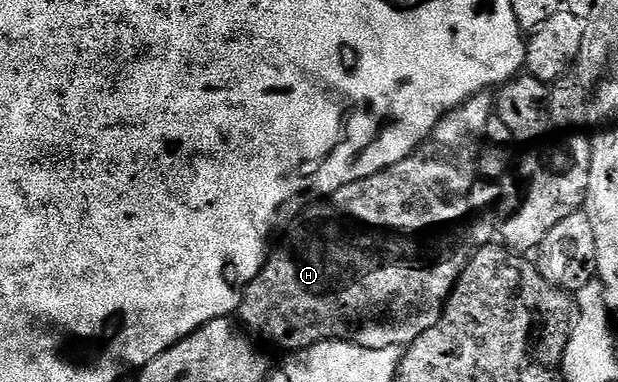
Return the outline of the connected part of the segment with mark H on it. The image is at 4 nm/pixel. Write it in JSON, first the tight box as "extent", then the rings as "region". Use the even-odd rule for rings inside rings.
{"extent":[237,93,496,352],"region":[[[493,93],[473,94],[464,104],[460,104],[454,110],[449,110],[438,121],[433,132],[409,156],[400,160],[400,164],[392,164],[392,168],[384,168],[364,180],[356,180],[331,194],[321,204],[315,205],[313,207],[314,215],[311,218],[303,217],[301,219],[302,226],[295,225],[285,231],[287,234],[286,239],[282,242],[282,247],[279,250],[277,247],[267,257],[262,271],[242,291],[242,302],[237,309],[237,313],[242,314],[241,325],[255,335],[263,334],[264,337],[271,338],[280,349],[286,350],[285,352],[308,349],[317,342],[331,340],[351,342],[360,348],[372,348],[373,350],[376,348],[405,348],[411,342],[416,341],[421,334],[428,332],[428,328],[432,328],[432,324],[436,324],[440,320],[442,307],[450,298],[450,293],[453,292],[454,285],[457,284],[458,277],[462,274],[462,269],[466,267],[468,261],[468,249],[466,250],[468,238],[464,233],[462,217],[465,214],[467,217],[471,213],[470,193],[480,174],[479,155],[484,149],[485,128],[488,126],[489,118],[495,114],[496,98]]]}

